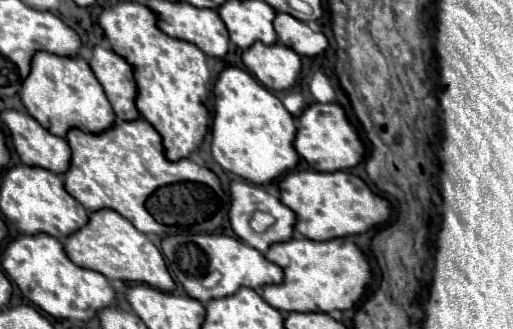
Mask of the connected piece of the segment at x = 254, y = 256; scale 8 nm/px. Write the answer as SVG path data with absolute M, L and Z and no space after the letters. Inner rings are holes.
M170 234L162 240L160 250L166 260L166 268L170 276L174 276L184 286L190 298L196 298L200 302L208 302L210 298L232 296L240 286L260 290L262 286L268 286L268 284L280 284L284 278L282 268L268 262L262 252L240 242L238 238L230 238L224 234L190 234L190 236ZM212 270L218 270L222 278L214 288L204 288L200 284L200 278Z

